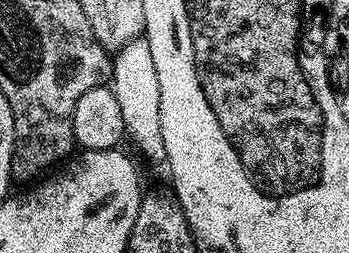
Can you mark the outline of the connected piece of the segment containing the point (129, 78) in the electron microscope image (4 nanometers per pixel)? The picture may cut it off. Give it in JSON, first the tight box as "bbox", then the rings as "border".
{"bbox":[111,38,165,165],"border":[[[145,38],[132,39],[111,59],[111,86],[123,109],[125,134],[141,150],[145,159],[159,165],[165,163],[163,129],[159,125],[159,73],[155,73],[155,61],[151,57],[151,45]]]}

